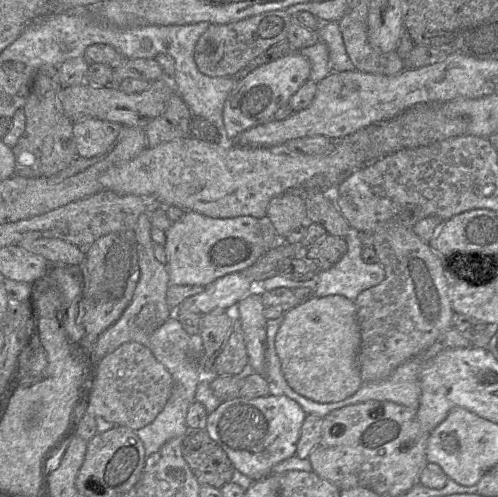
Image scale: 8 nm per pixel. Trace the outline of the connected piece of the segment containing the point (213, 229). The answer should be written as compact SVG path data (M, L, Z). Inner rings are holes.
M186 211L184 216L165 230L165 267L169 285L207 286L218 278L254 264L264 253L264 242L260 232L260 219L252 216L213 218L195 211Z

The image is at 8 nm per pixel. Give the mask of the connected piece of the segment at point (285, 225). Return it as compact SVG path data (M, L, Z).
M285 192L272 198L266 215L281 239L308 220L303 196L296 192Z

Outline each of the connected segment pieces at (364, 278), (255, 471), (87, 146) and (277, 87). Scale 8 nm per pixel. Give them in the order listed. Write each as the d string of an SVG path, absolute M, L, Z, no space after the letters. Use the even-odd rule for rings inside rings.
M353 227L344 237L347 243L346 253L329 269L318 272L315 278L309 281L293 281L282 275L266 278L262 282L251 282L250 293L262 294L264 291L285 287L291 290L308 288L314 292L313 297L325 297L329 295L341 295L352 301L364 290L381 283L385 278L384 267L380 262L366 263L362 259L364 241L362 233Z
M270 393L253 399L235 397L222 401L213 412L207 415L205 430L209 437L225 451L235 469L251 480L257 481L272 474L271 470L275 465L295 455L305 417L306 413L301 406L285 395Z
M98 118L73 122L73 134L79 156L91 158L108 152L123 125Z
M292 49L285 56L257 67L237 81L224 103L225 136L233 140L242 131L274 119L277 109L286 105L291 96L310 79L310 72L309 60L299 50Z

